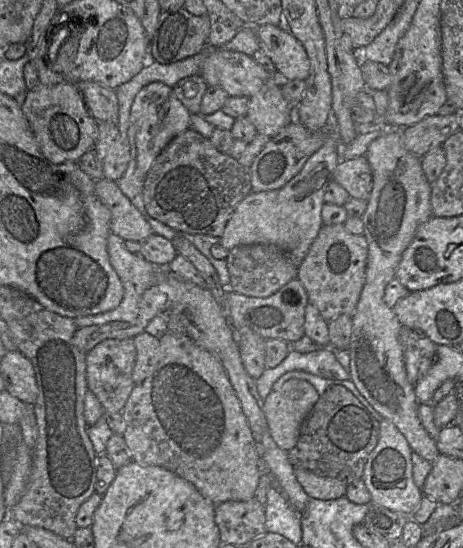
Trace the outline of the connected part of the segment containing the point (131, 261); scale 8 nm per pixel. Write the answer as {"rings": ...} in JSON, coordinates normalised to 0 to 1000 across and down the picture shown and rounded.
{"rings":[[[238,425],[231,436],[231,458],[235,474],[266,520],[268,538],[257,557],[244,566],[194,577],[177,577],[160,582],[168,599],[220,593],[238,588],[285,588],[300,571],[300,551],[309,535],[339,515],[339,487],[309,469],[279,460],[268,449],[270,438],[259,431]]]}

